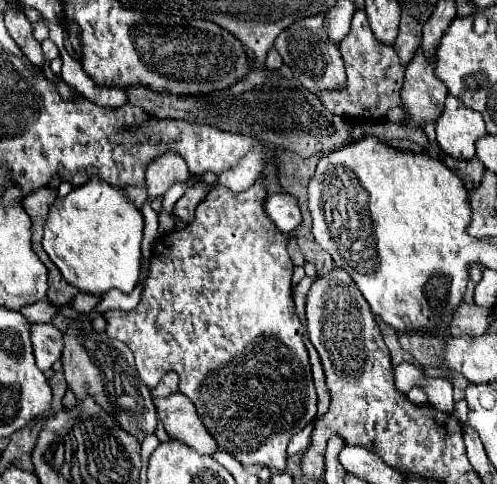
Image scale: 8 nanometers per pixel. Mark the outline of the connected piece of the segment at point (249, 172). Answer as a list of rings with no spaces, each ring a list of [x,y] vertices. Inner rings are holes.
[[[255,148],[233,170],[227,170],[227,172],[219,174],[217,184],[231,190],[231,192],[235,192],[235,194],[247,190],[249,184],[253,184],[259,178],[261,170],[263,170],[261,160],[263,160],[263,154],[261,154],[259,148]]]

